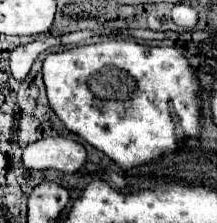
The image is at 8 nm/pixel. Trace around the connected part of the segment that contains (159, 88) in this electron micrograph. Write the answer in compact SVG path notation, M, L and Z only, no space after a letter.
M111 37L102 43L82 45L48 55L44 59L42 73L48 103L58 119L66 125L66 129L78 133L90 145L104 151L122 169L130 169L134 165L148 163L164 153L176 151L180 141L186 137L198 137L200 107L196 93L200 83L182 51L176 47L148 47L124 38Z

